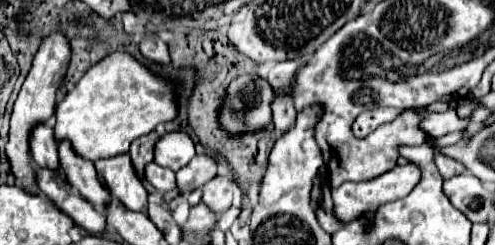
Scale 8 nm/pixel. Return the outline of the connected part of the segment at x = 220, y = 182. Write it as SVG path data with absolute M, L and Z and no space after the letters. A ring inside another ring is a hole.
M217 175L207 185L203 185L203 203L207 203L207 207L215 215L221 215L231 207L233 193L235 193L235 183L229 177Z

